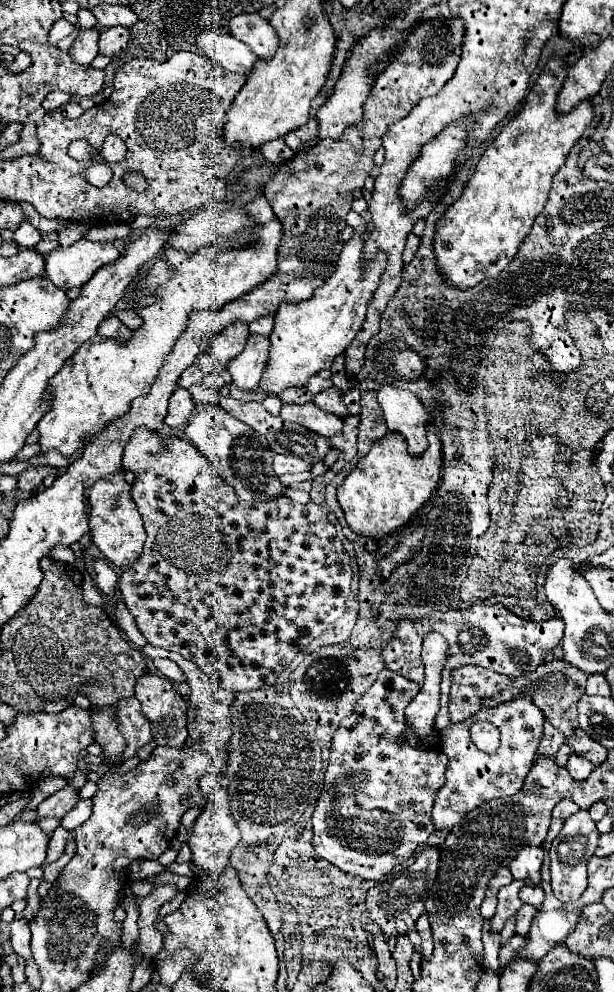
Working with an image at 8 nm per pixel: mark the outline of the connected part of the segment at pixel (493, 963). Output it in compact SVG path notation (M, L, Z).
M490 921L484 923L484 959L486 959L486 967L492 969L496 975L502 973L502 967L500 967L500 961L498 961L498 949L500 949L500 935L488 935L490 931Z

